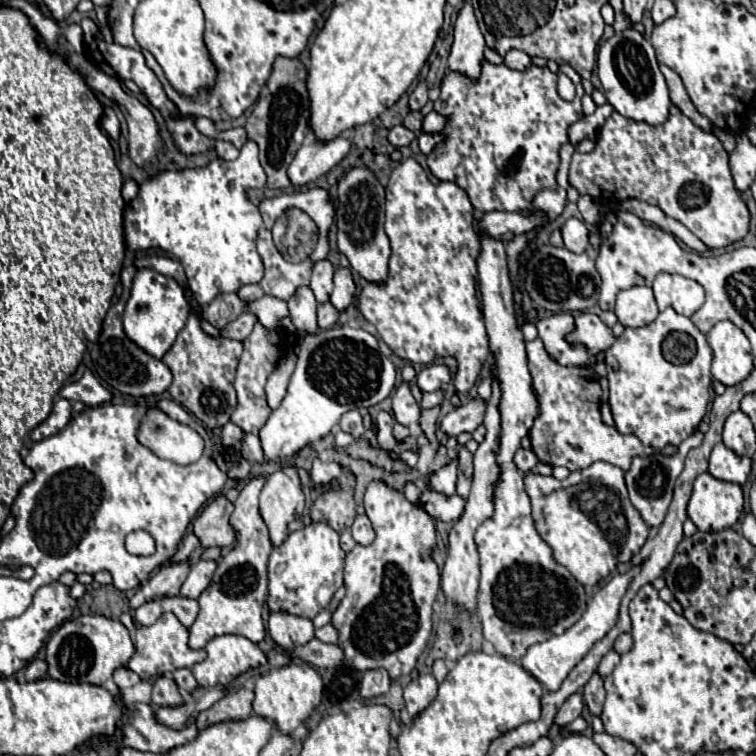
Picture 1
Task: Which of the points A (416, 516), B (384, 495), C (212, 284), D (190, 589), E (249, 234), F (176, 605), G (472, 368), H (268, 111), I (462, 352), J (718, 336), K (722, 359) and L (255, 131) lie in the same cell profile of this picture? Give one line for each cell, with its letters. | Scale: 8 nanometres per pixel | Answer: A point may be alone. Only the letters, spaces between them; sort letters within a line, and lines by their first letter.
A B
C E
D
F
G I
H L
J K

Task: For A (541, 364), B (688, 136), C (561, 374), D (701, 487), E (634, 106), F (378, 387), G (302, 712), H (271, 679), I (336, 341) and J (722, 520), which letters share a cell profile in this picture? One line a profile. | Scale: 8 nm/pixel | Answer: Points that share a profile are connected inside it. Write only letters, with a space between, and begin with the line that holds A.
A C
B
D J
E
F I
G H

